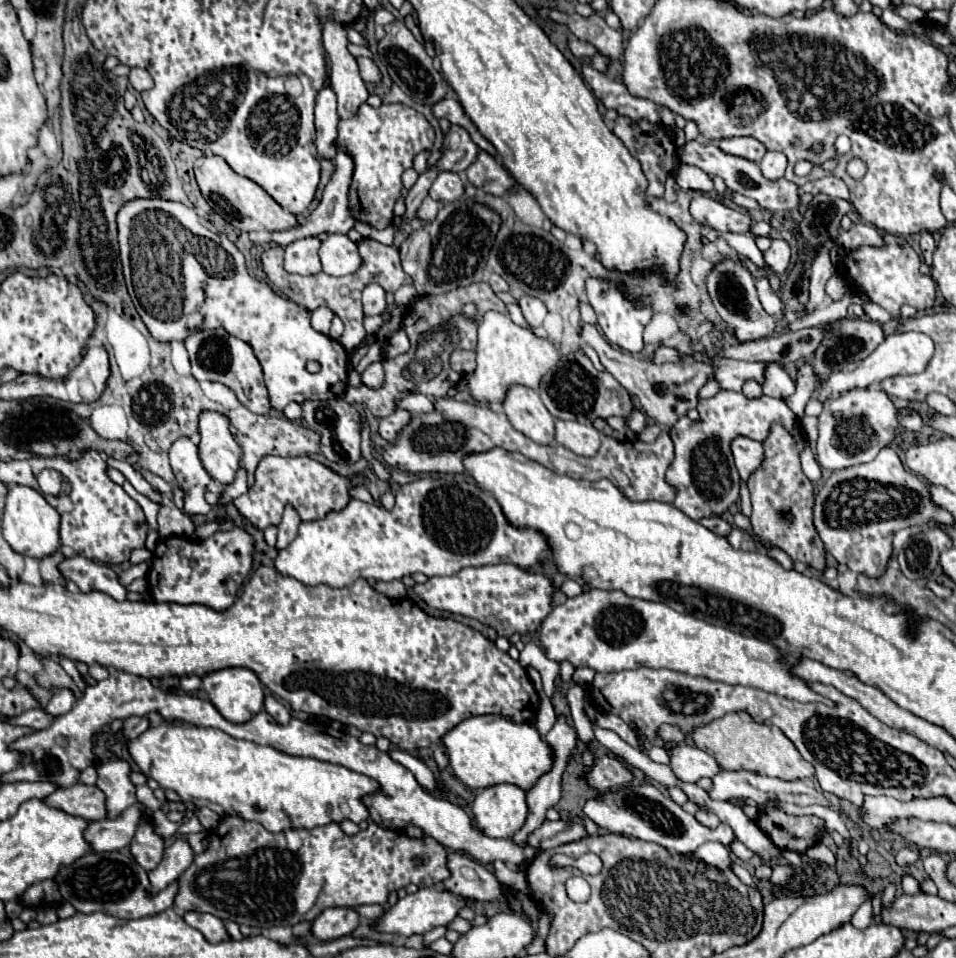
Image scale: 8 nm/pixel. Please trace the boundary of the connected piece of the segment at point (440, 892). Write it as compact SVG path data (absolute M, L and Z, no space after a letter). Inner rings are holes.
M424 887L424 889L418 889L418 891L412 893L412 895L406 895L404 899L398 899L398 903L396 903L394 907L390 907L390 909L384 913L382 919L374 921L374 925L376 925L378 931L384 931L384 933L398 933L398 935L404 935L404 937L414 935L414 933L424 935L424 933L428 933L428 931L434 929L434 927L452 923L452 921L458 917L460 909L462 909L464 905L472 905L472 903L474 903L474 901L470 901L470 899L466 899L466 897L460 897L460 895L456 897L456 895L454 895L452 891L448 891L446 887L444 887L444 889Z

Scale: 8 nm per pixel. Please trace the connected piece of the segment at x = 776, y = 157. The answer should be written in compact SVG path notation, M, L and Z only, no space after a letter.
M768 151L758 165L760 165L760 171L764 177L780 179L784 175L784 169L786 169L786 155L776 153L776 151Z

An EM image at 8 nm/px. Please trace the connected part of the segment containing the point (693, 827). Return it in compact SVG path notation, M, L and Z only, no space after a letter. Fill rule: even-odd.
M650 783L628 785L618 791L608 791L600 799L590 799L584 805L582 813L602 829L608 829L610 833L636 837L642 841L654 841L674 853L690 853L708 841L718 841L722 845L732 845L736 841L736 835L730 825L720 823L716 829L710 829L698 823L694 815L686 813L678 803L674 803L668 795L664 795L660 789L656 789Z

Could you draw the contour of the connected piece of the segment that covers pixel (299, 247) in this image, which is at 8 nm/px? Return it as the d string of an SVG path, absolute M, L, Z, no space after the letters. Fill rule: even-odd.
M316 237L290 243L284 255L284 269L288 273L298 273L298 275L320 273L322 265L318 257L318 247L320 247L320 241Z

